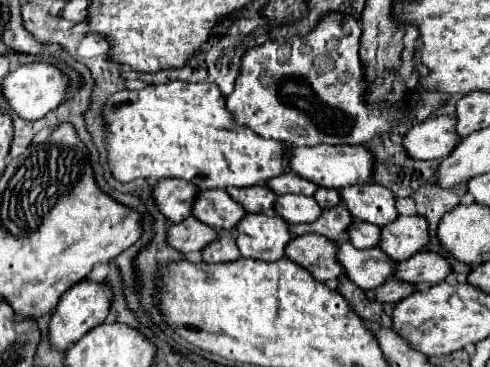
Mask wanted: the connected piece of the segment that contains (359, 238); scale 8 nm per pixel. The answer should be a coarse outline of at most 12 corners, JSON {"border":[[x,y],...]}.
{"border":[[354,219],[348,239],[356,249],[380,247],[382,229]]}

